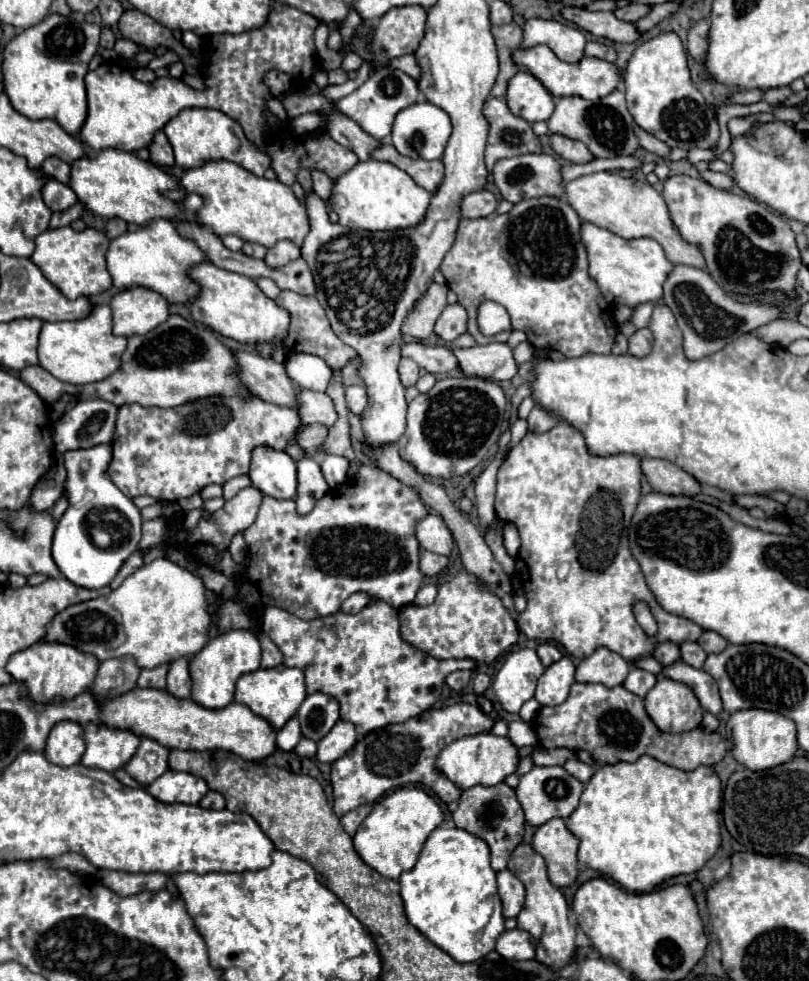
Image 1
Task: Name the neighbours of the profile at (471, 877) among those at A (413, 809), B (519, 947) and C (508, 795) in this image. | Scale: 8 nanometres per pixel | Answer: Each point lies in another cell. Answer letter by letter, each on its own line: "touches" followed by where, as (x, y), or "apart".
A: touches (419, 852)
B: touches (496, 939)
C: touches (483, 841)

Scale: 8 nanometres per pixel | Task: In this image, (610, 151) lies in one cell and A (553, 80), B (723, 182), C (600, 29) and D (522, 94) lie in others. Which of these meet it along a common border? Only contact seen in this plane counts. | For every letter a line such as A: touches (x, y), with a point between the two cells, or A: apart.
A: touches (585, 98)
B: apart
C: apart
D: touches (553, 110)

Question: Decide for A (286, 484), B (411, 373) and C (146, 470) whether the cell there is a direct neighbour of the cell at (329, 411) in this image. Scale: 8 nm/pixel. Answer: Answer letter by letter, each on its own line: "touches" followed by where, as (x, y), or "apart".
A: apart
B: apart
C: touches (300, 418)

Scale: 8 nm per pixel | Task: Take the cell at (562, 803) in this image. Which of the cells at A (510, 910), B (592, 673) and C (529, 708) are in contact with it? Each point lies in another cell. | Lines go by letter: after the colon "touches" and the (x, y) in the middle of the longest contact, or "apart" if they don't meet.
A: apart
B: apart
C: apart

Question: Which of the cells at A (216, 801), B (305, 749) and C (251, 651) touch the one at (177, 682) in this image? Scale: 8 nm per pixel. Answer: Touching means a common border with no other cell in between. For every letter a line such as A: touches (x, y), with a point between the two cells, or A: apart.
A: apart
B: apart
C: touches (190, 678)

